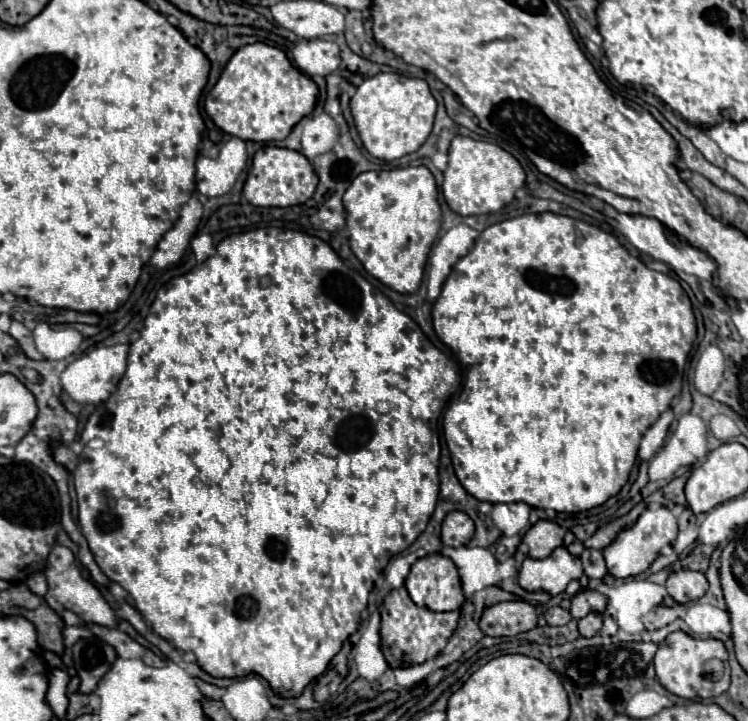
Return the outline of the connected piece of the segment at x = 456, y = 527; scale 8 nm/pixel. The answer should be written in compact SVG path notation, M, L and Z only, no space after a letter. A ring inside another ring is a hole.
M450 512L442 522L444 546L466 546L474 536L474 522L466 512Z

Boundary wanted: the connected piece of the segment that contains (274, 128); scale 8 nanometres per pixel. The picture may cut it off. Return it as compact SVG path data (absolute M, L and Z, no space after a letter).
M268 44L242 46L228 60L220 80L208 92L204 110L224 132L252 142L278 142L314 110L318 86L312 78L292 66L288 56Z

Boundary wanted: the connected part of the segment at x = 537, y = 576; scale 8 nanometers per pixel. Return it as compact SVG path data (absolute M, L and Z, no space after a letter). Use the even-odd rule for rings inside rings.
M560 546L544 560L526 558L520 568L520 586L528 592L544 590L556 596L566 590L570 580L579 579L582 575L577 567L577 557Z

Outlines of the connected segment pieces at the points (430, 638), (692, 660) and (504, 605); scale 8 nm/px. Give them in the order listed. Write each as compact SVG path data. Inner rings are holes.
M404 586L392 590L384 598L384 610L388 614L388 620L380 628L382 652L386 656L386 662L392 668L422 664L422 662L438 656L442 652L442 648L446 646L446 642L450 640L450 636L454 634L454 630L458 626L458 618L460 618L460 612L456 612L456 610L454 612L432 612L428 608L418 608L410 600L408 590Z
M672 632L668 634L660 644L658 652L654 656L654 668L660 684L674 696L698 700L698 698L714 698L728 690L730 686L730 666L728 666L728 652L720 640L714 638L692 638L684 632ZM710 660L720 660L722 670L718 674L708 672L706 664Z
M524 600L498 602L484 608L480 618L480 630L486 636L516 636L536 628L536 608Z

